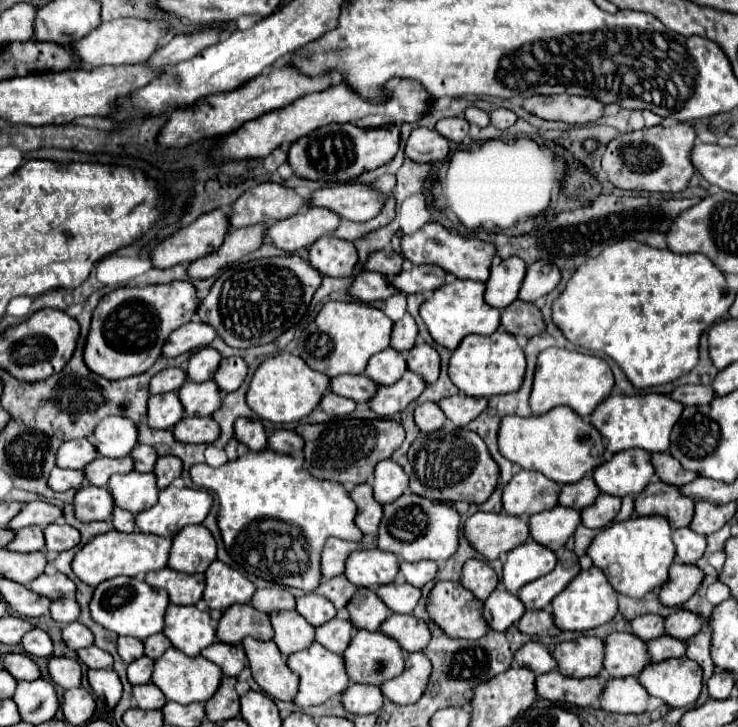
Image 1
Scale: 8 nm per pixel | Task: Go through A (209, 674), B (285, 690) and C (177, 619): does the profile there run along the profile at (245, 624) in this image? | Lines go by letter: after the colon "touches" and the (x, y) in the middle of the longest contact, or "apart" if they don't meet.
A: apart
B: touches (255, 638)
C: touches (214, 632)

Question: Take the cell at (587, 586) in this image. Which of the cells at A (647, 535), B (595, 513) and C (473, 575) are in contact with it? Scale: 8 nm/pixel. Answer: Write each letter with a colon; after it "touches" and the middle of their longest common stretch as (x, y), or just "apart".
A: touches (606, 579)
B: apart
C: apart

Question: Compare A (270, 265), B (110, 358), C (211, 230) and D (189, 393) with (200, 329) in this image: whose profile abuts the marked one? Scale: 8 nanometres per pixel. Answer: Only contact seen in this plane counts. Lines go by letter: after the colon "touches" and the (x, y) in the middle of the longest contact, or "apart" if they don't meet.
A: touches (207, 324)
B: touches (171, 332)
C: apart
D: apart

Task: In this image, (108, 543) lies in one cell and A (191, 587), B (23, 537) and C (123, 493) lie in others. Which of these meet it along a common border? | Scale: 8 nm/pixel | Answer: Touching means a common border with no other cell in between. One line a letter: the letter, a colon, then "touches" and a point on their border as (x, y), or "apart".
A: touches (154, 570)
B: apart
C: apart

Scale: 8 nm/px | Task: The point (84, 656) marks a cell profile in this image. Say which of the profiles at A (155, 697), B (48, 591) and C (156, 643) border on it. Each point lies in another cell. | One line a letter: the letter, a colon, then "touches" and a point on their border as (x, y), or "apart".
A: apart
B: apart
C: apart

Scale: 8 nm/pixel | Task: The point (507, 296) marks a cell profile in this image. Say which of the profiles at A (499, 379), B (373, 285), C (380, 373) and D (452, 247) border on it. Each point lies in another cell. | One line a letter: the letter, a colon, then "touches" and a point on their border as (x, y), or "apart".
A: apart
B: apart
C: apart
D: touches (489, 271)

